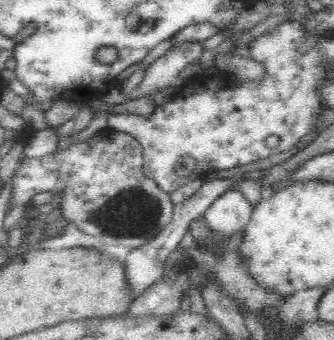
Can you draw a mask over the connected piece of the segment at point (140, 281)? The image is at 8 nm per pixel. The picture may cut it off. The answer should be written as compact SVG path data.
M232 175L232 177L208 179L194 192L194 195L188 196L185 200L174 204L170 223L154 239L150 239L140 247L128 252L128 255L125 257L124 266L126 266L128 288L130 288L130 292L134 294L134 297L139 296L146 288L149 288L161 278L166 258L182 241L184 235L189 230L189 223L200 214L203 214L210 207L210 204L214 203L222 193L230 189L232 183L234 183L234 177Z

